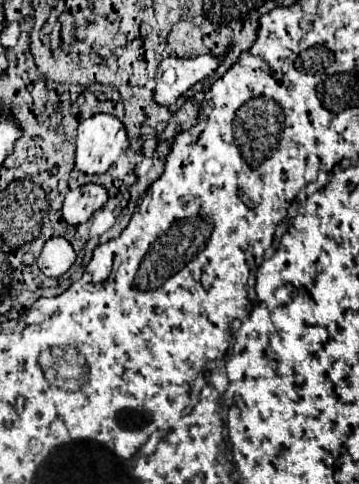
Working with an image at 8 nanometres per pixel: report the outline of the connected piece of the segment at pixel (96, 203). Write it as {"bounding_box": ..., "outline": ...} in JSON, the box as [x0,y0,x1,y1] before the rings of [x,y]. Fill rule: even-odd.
{"bounding_box":[64,184,108,226],"outline":[[[86,184],[66,194],[64,200],[64,220],[70,226],[78,226],[86,222],[98,208],[102,208],[108,200],[108,190],[100,184]]]}

